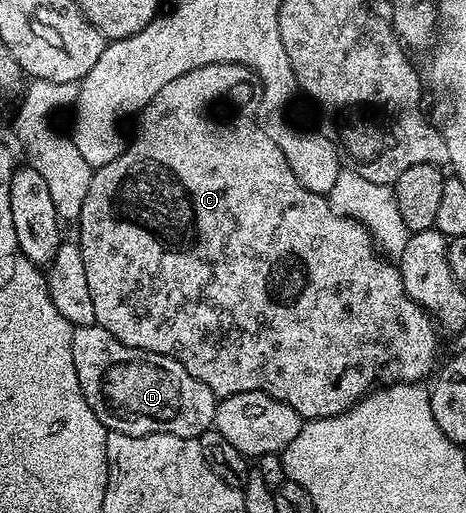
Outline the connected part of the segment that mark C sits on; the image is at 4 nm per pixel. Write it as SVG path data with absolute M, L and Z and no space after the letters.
M204 64L204 68L192 68L192 72L184 72L184 76L176 76L176 80L164 84L164 88L160 88L160 92L156 92L156 96L152 96L150 103L142 107L140 111L142 127L139 128L138 135L131 142L129 139L122 154L116 156L116 160L112 160L112 164L99 166L91 173L88 196L84 196L84 204L80 208L80 216L76 220L76 226L78 226L76 245L84 256L84 276L88 276L88 293L92 296L92 312L94 313L95 323L104 327L113 338L120 340L120 344L124 344L128 348L136 348L137 350L143 350L145 354L159 354L176 360L192 377L200 380L200 384L208 384L208 388L212 388L212 392L219 399L236 396L240 392L264 392L278 402L288 404L288 408L292 408L304 420L331 418L337 414L342 414L344 411L353 408L358 401L365 398L379 384L421 383L426 380L422 378L428 377L427 379L429 379L435 373L440 362L440 357L438 358L438 334L440 335L440 330L434 319L426 313L424 307L416 304L416 300L412 300L408 296L408 292L404 292L404 280L400 276L397 265L379 253L370 238L370 233L359 222L354 222L351 218L345 218L337 214L330 206L329 197L316 192L308 192L308 188L304 188L304 184L300 184L300 180L296 180L296 176L292 176L292 168L288 168L284 152L280 152L280 148L276 148L272 136L268 136L259 123L257 126L250 118L217 118L214 115L214 105L221 98L226 98L229 94L244 89L249 82L252 82L251 72L240 64Z

